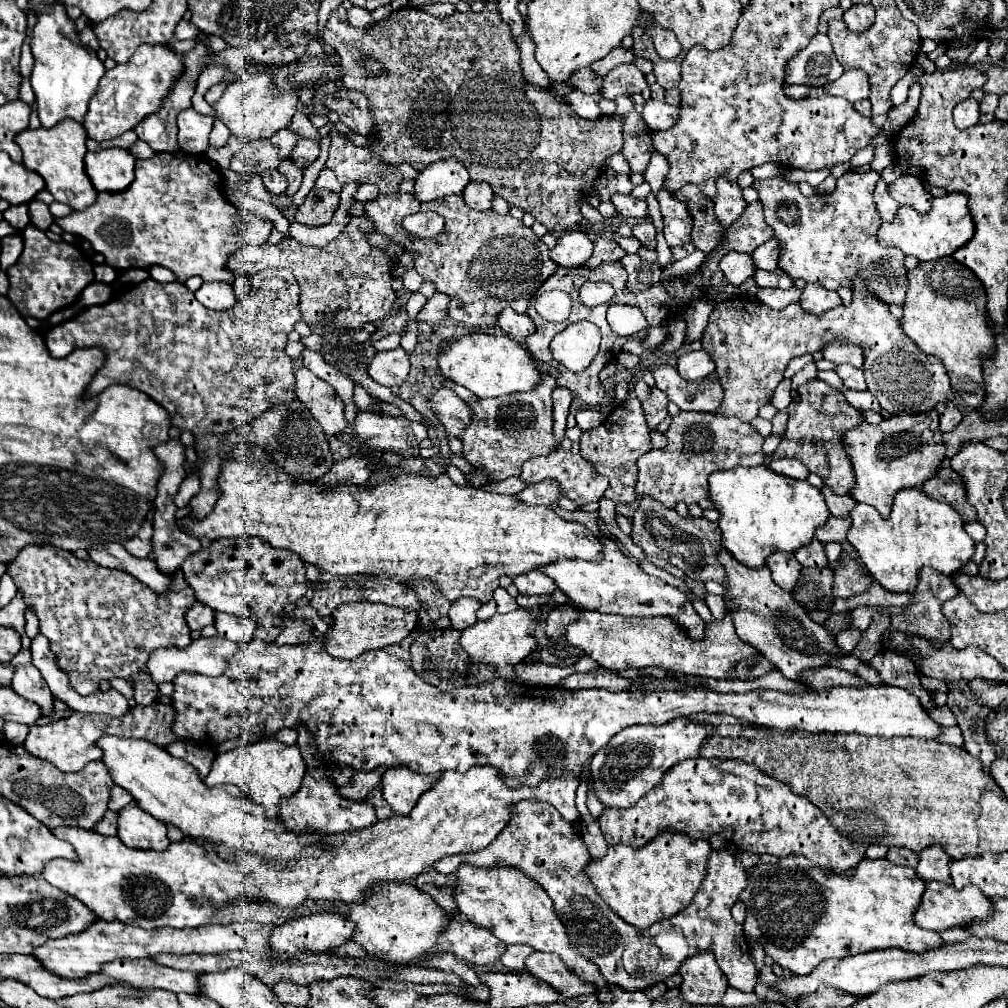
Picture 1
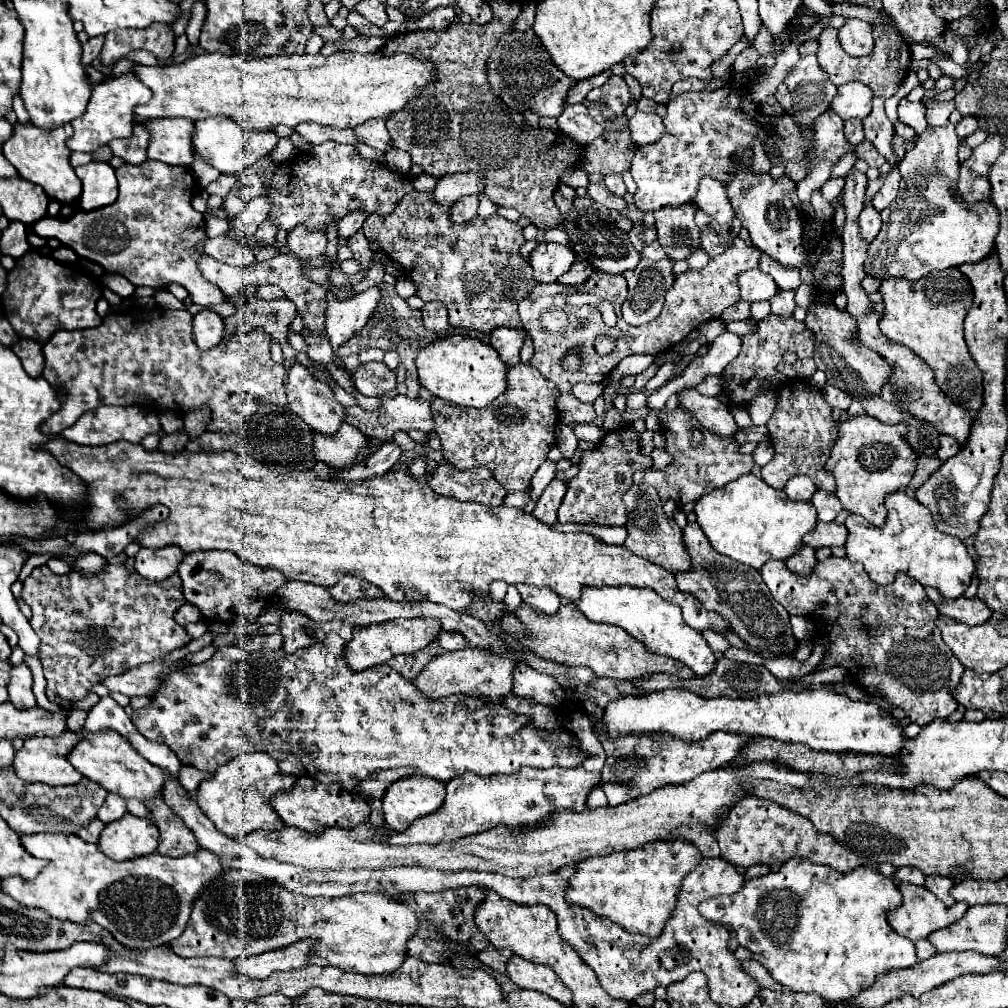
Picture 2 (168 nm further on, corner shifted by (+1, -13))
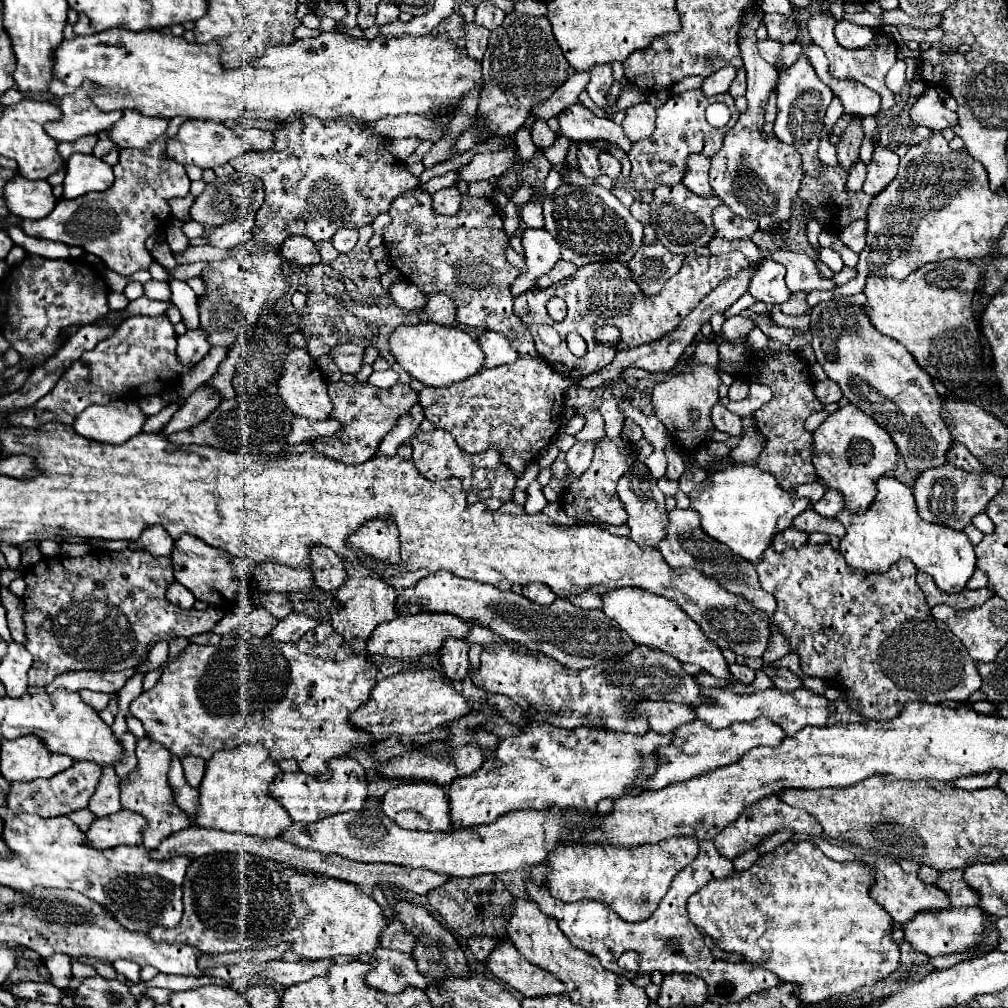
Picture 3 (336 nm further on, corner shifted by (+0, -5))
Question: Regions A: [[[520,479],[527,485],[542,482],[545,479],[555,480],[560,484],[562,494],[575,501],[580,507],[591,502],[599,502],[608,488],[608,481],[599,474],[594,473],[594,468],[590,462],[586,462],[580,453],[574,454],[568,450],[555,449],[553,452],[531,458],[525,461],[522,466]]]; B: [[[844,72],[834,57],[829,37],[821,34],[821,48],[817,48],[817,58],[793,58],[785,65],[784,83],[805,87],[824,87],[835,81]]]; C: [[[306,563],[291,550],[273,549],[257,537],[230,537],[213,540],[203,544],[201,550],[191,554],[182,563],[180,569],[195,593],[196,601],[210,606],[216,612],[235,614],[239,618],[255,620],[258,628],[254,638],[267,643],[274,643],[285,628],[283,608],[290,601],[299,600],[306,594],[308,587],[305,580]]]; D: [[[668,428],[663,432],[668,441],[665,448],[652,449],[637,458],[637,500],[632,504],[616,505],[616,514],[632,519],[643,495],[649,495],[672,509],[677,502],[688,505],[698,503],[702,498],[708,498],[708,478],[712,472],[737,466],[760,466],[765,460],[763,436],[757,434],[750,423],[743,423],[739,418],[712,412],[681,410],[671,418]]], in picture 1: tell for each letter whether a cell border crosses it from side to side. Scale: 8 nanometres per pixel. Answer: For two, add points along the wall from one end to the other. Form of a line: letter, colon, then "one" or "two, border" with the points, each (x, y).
A: one
B: one
C: one
D: one

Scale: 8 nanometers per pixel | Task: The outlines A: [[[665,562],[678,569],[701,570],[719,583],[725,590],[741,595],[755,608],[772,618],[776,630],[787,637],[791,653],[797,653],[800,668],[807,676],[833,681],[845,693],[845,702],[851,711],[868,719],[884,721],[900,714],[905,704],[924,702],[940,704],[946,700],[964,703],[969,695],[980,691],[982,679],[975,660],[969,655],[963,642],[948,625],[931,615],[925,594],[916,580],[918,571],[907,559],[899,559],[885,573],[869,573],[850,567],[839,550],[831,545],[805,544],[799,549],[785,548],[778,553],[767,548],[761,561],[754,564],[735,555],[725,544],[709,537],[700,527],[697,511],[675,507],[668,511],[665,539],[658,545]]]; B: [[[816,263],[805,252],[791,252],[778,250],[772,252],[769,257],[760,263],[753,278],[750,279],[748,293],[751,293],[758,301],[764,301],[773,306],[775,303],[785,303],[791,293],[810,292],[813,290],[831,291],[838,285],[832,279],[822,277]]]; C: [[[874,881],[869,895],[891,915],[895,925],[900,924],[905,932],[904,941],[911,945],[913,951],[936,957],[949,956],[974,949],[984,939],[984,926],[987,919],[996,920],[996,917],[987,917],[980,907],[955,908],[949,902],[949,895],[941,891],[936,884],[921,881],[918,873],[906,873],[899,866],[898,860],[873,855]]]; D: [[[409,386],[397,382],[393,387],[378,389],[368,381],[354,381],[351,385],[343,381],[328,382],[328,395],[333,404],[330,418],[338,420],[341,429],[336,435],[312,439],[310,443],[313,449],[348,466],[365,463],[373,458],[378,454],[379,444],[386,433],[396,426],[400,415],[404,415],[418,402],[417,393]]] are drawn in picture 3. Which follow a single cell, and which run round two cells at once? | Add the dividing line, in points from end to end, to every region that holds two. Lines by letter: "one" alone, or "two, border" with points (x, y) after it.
A: two, border (755, 564), (754, 569), (760, 586), (774, 598), (776, 603), (772, 618)
B: two, border (768, 257), (777, 260), (785, 268), (785, 284), (791, 292)
C: two, border (951, 907), (921, 910), (900, 924)
D: one

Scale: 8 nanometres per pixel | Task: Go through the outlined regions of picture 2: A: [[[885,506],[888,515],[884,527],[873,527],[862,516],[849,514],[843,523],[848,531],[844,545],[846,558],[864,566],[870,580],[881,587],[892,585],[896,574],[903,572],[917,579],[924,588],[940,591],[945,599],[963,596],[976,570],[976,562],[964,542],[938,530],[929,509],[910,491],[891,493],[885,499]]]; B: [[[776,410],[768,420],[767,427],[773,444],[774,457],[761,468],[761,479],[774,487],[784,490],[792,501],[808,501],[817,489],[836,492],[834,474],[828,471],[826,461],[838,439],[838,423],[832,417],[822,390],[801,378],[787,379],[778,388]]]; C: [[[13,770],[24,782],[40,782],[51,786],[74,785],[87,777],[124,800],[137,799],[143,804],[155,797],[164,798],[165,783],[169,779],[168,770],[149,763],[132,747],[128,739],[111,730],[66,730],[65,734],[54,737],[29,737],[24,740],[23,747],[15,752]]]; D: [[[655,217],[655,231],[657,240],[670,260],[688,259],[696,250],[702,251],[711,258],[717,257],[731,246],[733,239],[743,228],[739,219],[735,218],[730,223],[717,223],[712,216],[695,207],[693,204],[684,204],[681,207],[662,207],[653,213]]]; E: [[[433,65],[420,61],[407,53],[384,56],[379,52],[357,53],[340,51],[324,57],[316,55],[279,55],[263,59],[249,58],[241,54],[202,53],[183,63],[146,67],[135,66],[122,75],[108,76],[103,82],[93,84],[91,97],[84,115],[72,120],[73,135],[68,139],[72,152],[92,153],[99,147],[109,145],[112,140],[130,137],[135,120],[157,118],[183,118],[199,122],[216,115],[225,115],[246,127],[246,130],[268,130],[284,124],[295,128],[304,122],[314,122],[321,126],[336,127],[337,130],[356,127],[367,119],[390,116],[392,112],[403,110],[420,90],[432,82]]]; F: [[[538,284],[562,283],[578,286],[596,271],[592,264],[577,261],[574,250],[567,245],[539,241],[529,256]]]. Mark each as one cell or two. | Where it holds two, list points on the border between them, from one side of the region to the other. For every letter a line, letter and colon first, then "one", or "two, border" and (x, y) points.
A: one
B: two, border (817, 488), (805, 474), (794, 474), (785, 483), (784, 489)
C: two, border (81, 731), (82, 738), (67, 755), (67, 760), (84, 776)
D: two, border (695, 207), (694, 222), (700, 235), (699, 249)
E: two, border (133, 70), (132, 72), (152, 94), (146, 102), (140, 104), (134, 110), (137, 117)
F: two, border (576, 260), (567, 271), (557, 281)

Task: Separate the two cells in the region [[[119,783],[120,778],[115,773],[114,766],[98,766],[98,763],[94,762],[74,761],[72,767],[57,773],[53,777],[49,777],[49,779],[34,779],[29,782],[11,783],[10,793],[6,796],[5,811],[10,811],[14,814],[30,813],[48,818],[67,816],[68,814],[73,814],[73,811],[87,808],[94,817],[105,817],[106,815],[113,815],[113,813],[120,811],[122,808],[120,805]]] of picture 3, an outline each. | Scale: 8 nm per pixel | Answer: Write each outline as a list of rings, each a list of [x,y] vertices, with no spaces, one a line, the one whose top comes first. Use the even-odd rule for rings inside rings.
[[[74,761],[72,767],[49,777],[49,779],[13,782],[11,783],[10,793],[6,796],[5,811],[14,814],[36,814],[43,818],[73,814],[73,811],[88,807],[97,784],[100,782],[101,773],[102,766],[98,766],[98,763]]]
[[[102,766],[100,782],[89,801],[87,809],[94,817],[113,815],[122,808],[120,805],[120,778],[114,766]]]

